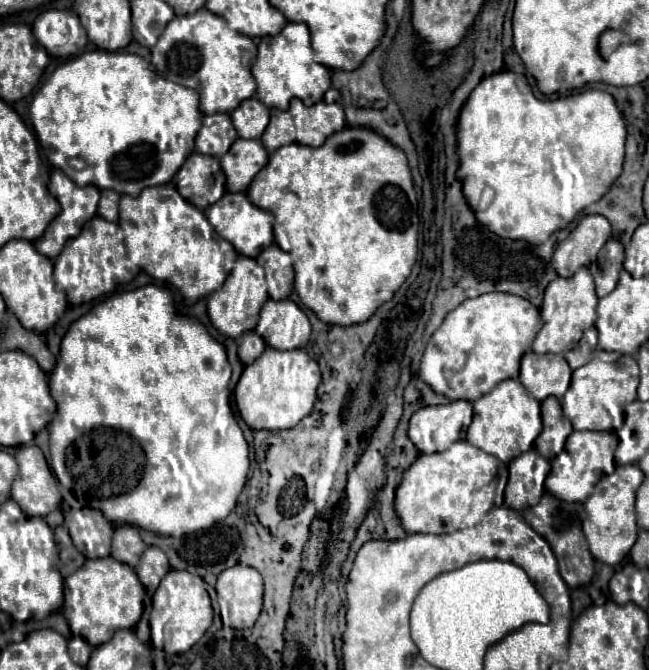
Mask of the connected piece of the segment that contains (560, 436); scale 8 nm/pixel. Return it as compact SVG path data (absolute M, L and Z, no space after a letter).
M547 397L541 403L541 419L543 419L543 431L535 441L535 449L545 459L553 459L563 451L565 439L571 435L573 427L571 421L563 415L557 397Z

